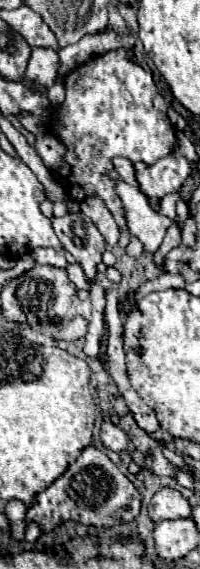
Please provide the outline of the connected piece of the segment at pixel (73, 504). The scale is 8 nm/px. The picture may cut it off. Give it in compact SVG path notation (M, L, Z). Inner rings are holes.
M87 446L83 454L65 470L65 474L59 476L47 490L37 494L35 500L37 502L27 512L27 522L37 522L41 530L51 530L61 520L75 520L93 526L113 526L133 520L141 508L141 496L135 486L115 466L115 462L111 462L111 458L95 446Z

